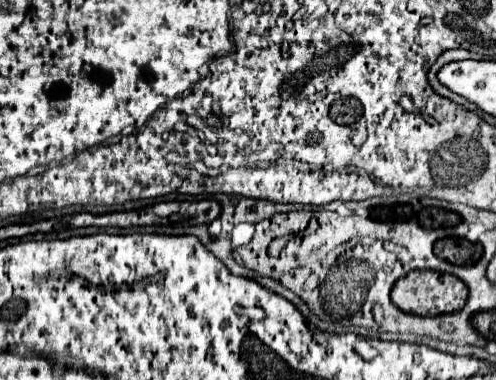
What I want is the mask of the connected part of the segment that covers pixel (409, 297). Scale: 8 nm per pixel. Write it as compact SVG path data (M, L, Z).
M412 270L404 278L400 278L390 292L392 302L400 310L410 314L420 314L420 316L438 316L446 312L456 312L464 306L466 296L468 296L468 288L460 278L438 270Z

